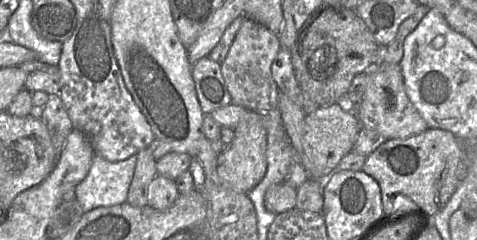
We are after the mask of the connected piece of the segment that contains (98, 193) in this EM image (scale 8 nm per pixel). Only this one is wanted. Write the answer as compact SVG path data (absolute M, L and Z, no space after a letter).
M95 154L86 177L75 187L84 213L100 206L125 203L136 161L136 155L112 162Z

